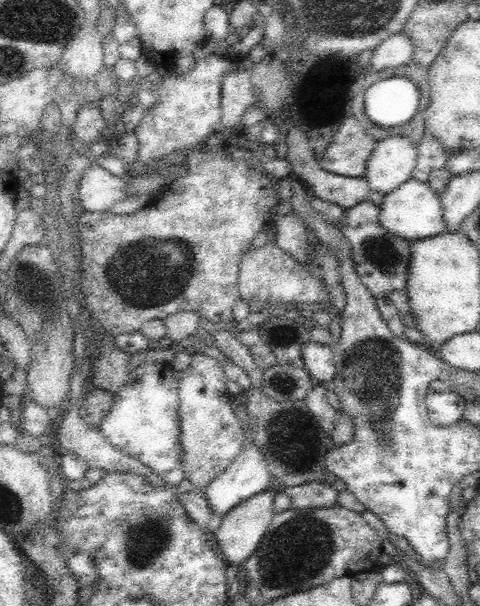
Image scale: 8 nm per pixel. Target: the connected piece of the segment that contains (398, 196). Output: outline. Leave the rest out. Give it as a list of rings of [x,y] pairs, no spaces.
[[[413,177],[412,179],[408,179],[408,181],[402,183],[395,191],[386,194],[379,208],[379,222],[381,226],[386,231],[389,231],[389,233],[393,233],[410,242],[446,233],[440,195],[432,190],[428,181],[418,181]]]

